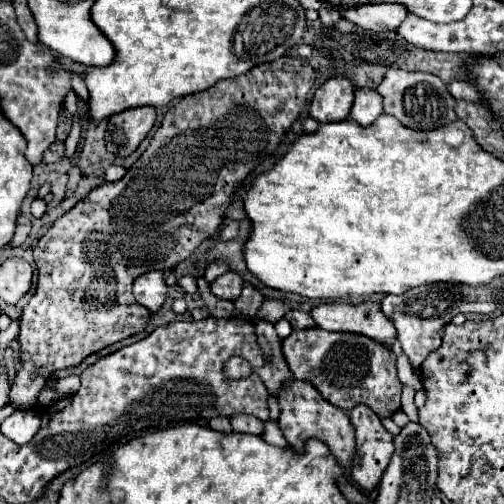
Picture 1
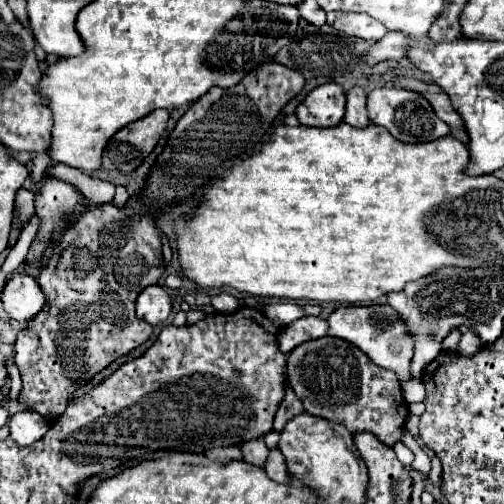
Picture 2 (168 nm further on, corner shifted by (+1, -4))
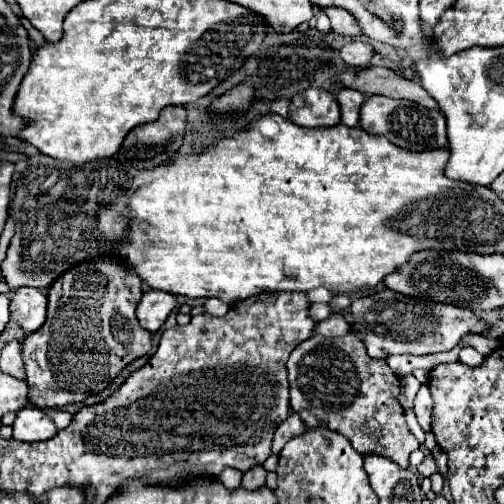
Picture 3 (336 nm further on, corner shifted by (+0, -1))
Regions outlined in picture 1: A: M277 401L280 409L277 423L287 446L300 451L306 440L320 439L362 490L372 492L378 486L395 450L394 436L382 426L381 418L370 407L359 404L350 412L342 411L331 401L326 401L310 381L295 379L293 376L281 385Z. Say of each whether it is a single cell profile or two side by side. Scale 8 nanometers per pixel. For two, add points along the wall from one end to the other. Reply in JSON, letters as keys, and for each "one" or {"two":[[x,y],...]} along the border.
{"A":{"two":[[349,412],[349,421],[354,429],[354,451],[350,456],[347,474]]}}

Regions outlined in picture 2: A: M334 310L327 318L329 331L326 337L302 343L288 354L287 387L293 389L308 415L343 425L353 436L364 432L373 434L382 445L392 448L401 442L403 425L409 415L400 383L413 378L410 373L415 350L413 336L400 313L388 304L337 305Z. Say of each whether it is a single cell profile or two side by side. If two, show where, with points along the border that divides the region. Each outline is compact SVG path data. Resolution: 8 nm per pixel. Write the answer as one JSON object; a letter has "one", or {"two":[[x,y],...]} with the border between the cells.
{"A":{"two":[[328,334],[348,340],[374,364],[390,369],[400,382]]}}

